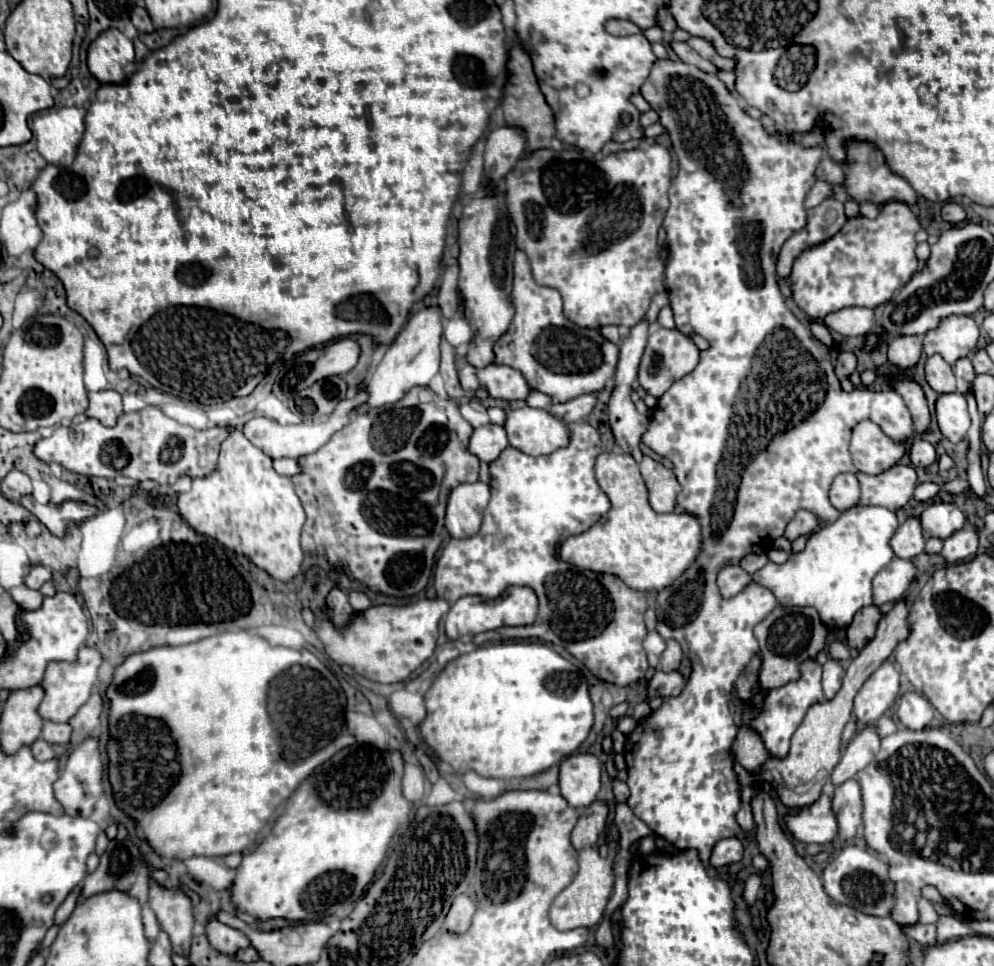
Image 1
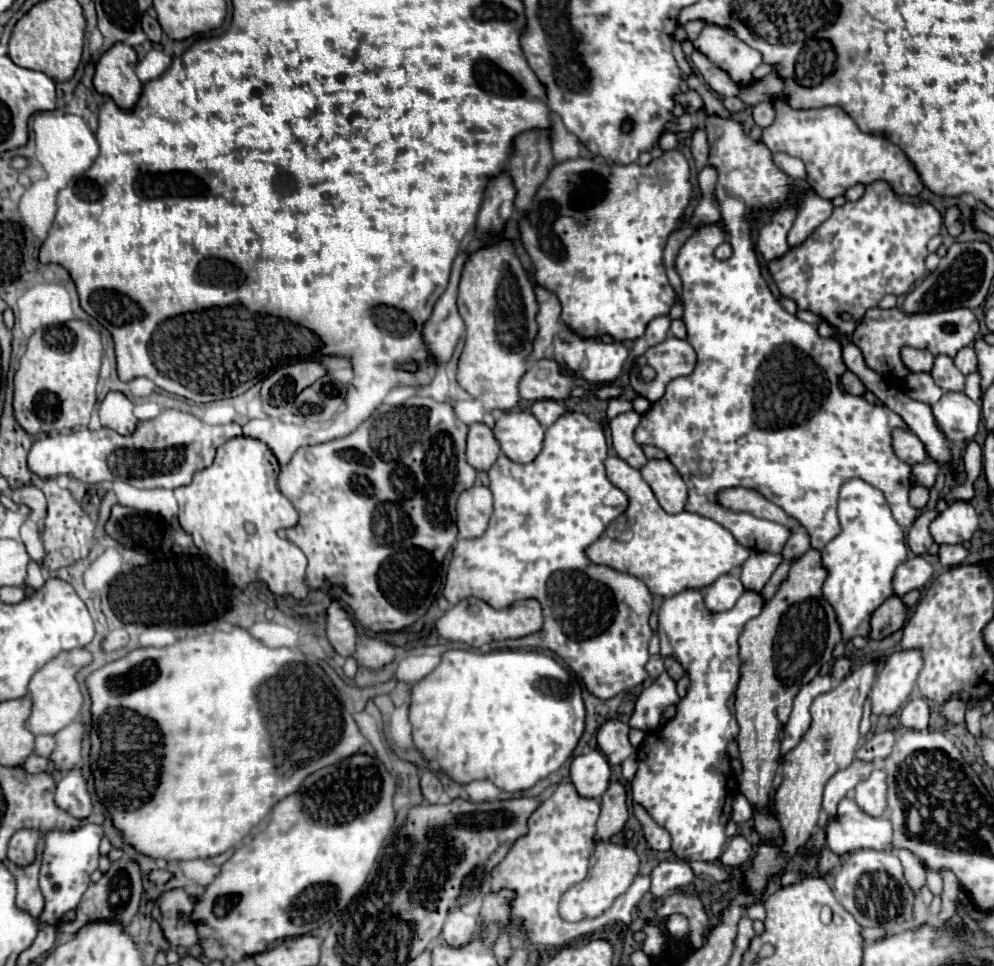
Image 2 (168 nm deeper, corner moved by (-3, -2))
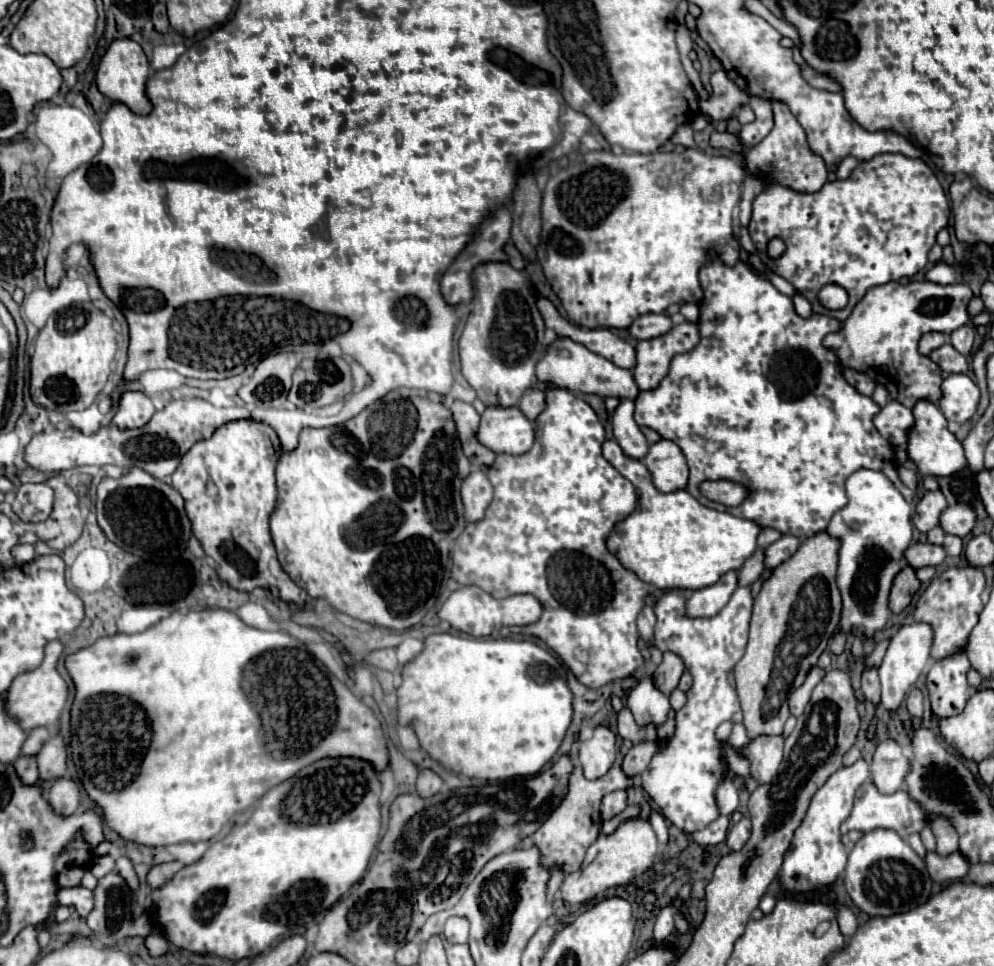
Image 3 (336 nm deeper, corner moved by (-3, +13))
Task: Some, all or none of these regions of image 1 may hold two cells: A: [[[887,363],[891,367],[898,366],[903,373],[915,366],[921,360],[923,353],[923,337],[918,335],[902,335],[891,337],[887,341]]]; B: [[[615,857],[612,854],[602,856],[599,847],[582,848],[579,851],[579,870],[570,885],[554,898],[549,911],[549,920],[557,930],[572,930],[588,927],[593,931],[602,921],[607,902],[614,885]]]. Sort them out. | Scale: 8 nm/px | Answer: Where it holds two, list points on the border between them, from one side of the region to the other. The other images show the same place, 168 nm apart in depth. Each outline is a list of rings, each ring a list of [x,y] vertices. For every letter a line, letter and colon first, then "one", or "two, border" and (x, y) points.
A: one
B: one

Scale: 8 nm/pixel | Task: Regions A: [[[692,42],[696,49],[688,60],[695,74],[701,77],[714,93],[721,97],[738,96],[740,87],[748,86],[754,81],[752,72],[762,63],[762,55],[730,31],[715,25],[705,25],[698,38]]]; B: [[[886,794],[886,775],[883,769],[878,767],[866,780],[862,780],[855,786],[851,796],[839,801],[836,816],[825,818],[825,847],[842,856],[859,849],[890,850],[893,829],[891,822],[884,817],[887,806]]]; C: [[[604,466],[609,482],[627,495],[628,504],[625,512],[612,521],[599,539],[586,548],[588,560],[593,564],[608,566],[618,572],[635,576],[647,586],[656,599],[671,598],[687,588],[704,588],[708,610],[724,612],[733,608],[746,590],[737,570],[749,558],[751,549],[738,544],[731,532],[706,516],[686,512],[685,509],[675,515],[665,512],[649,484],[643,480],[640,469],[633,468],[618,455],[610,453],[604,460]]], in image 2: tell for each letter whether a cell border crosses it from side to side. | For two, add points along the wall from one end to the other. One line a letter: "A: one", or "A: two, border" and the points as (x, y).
A: two, border (696, 49), (718, 65), (740, 86)
B: two, border (852, 795), (854, 801), (867, 814), (872, 817), (883, 817)
C: two, border (736, 571), (731, 570), (719, 575), (704, 588)

